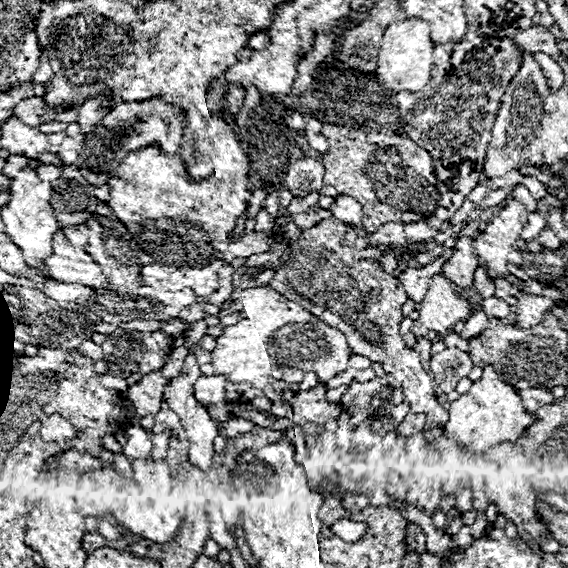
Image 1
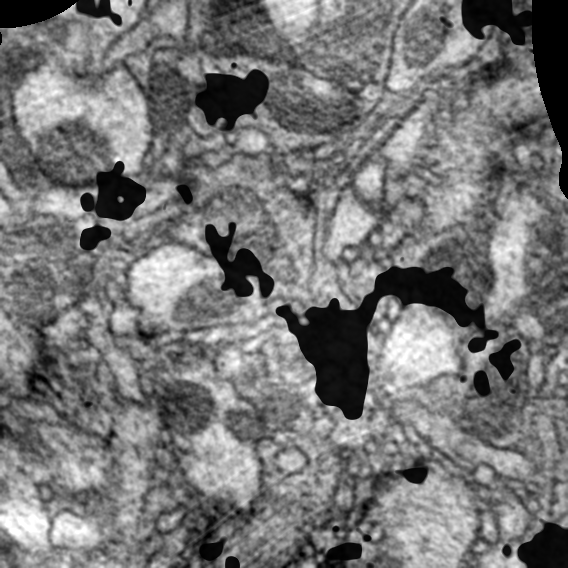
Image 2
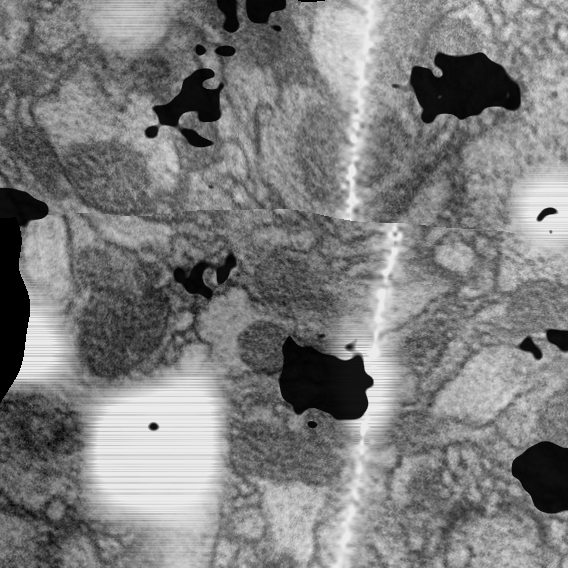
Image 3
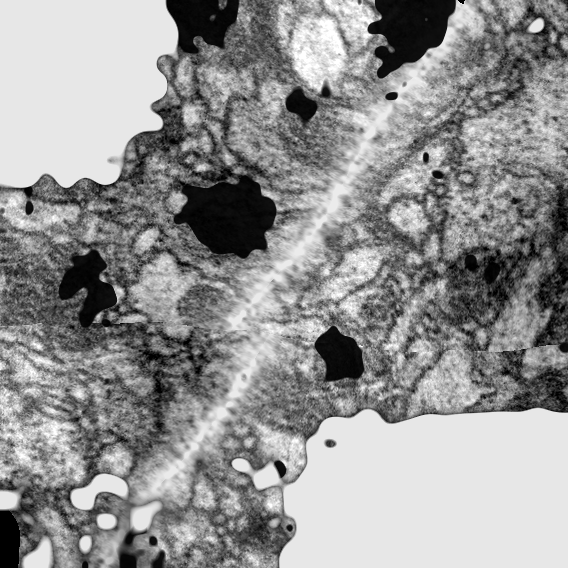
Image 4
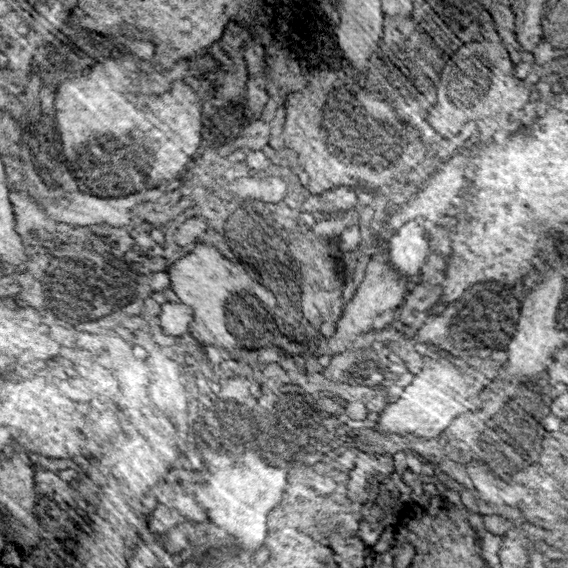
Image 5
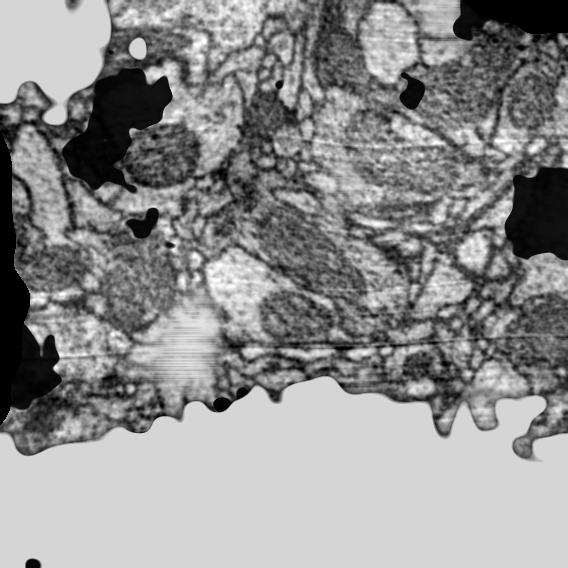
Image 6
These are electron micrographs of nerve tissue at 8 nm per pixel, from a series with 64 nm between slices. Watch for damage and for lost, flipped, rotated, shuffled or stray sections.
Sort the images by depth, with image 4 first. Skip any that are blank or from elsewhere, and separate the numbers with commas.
4, 3, 5, 6, 2, 1

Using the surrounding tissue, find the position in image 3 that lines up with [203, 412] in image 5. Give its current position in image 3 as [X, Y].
[234, 441]

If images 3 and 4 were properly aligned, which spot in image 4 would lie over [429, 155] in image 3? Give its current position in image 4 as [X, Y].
[431, 128]

